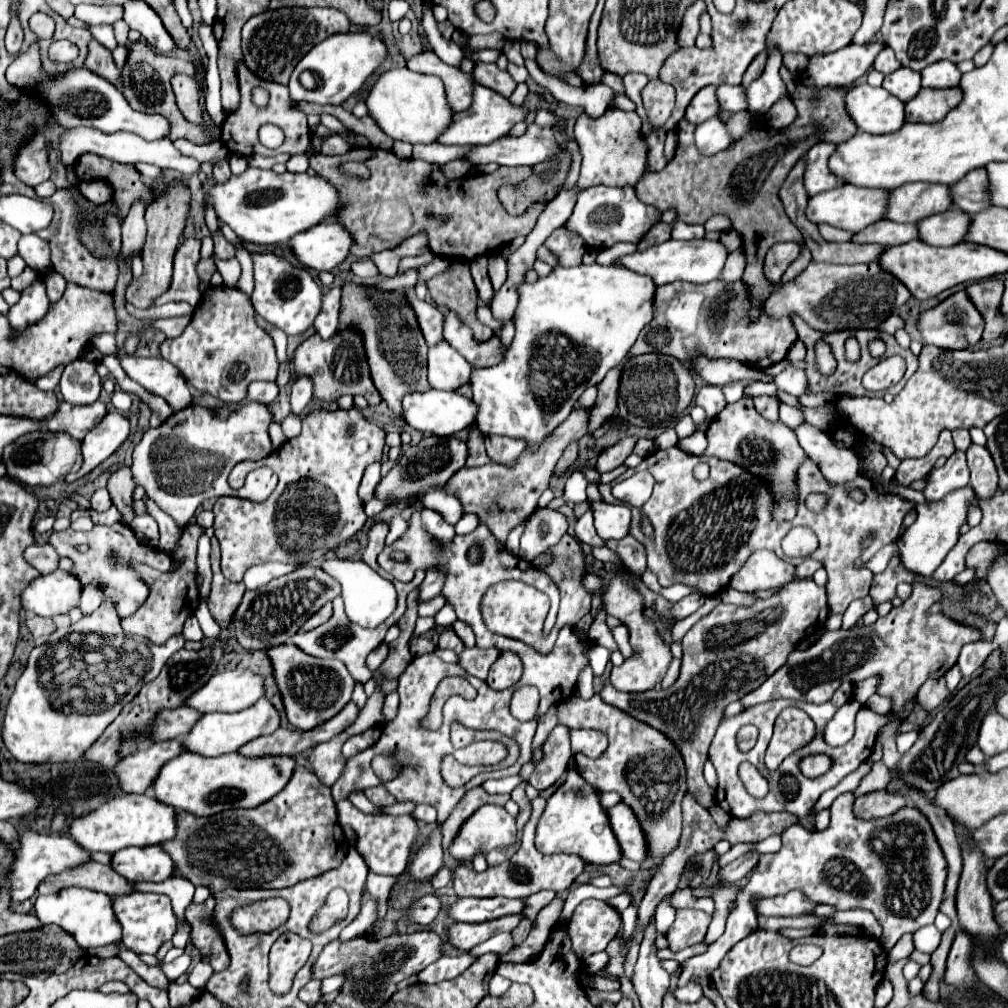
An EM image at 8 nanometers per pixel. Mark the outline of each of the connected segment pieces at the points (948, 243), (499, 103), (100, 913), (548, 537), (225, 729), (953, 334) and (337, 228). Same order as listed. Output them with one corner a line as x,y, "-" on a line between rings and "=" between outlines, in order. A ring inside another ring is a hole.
956,205
950,207
950,211
944,211
940,215
932,215
918,223
920,233
924,235
924,243
932,243
938,247
952,247
964,241
968,229
970,229
972,217
964,215
964,211
958,211
=
476,83
472,107
468,111
456,113
452,117
452,127
448,127
448,131
438,141
444,145
488,145
502,137
506,131
510,131
518,121
524,121
528,113
530,109
526,105
514,105
500,93
=
68,887
54,895
38,897
38,919
44,925
58,925
60,929
72,933
76,941
80,943
80,947
84,949
116,943
122,935
122,927
112,909
112,897
100,891
92,891
92,889
=
538,507
524,525
524,533
520,537
520,557
524,561
532,561
548,547
558,543
566,529
568,521
560,511
=
260,699
256,701
254,707
248,707
244,711
232,713
232,715
224,715
224,713
208,713
200,719
200,723
196,723
192,727
192,731
188,733
188,737
184,739
184,747
186,751
192,753
200,753
200,755
208,755
208,757
218,757
224,753
232,753
238,751
242,745
246,745
248,741
262,737
262,735
272,735
276,729
280,727
280,715
274,709
274,705
268,699
=
962,289
936,307
922,311
918,315
918,331
928,345
936,345
940,349
974,349
982,337
982,317
974,303
970,301
968,293
=
330,221
292,237
290,245
302,267
332,271
350,255
352,233
342,223

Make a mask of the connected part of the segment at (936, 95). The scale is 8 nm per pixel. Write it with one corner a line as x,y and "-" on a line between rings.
960,87
948,89
922,89
916,99
906,103
908,121
922,121
922,123
936,123
942,121
950,109
960,105
964,93

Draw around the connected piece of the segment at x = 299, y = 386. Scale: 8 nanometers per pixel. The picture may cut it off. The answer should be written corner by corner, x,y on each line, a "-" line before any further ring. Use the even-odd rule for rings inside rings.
296,379
290,391
290,413
300,417
302,411
308,407
312,397
312,383
310,379

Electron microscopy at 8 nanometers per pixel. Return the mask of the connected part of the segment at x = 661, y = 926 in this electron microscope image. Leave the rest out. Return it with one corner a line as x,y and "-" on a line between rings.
672,895
664,897
655,910
655,926
657,931
663,936
666,936
669,928
675,920
676,910
671,907
671,897

